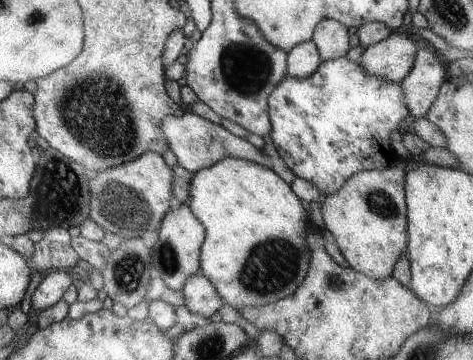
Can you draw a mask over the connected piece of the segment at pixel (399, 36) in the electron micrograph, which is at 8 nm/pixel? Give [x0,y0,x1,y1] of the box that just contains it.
[358,33,418,83]

